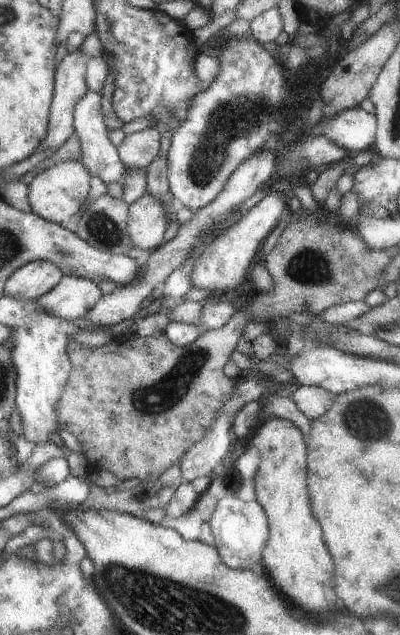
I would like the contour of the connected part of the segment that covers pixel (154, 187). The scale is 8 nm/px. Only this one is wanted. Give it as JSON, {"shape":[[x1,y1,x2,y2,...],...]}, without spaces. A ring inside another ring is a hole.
{"shape":[[160,153,155,155,155,159,146,165,147,175,144,193,153,197,161,205,161,209,163,209,169,222,173,222,176,219,176,211,171,209,173,199,167,185,166,169,167,159,165,159,165,155]]}

